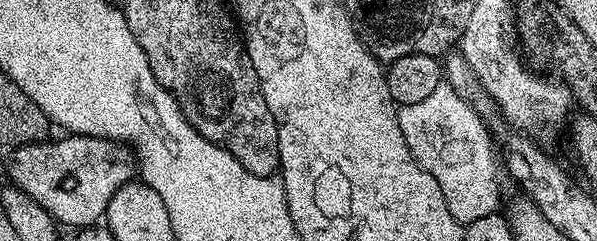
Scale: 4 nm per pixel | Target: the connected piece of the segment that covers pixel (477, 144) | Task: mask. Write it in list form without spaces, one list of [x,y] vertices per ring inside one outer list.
[[[442,84],[423,100],[415,104],[400,107],[397,112],[399,128],[403,128],[403,140],[407,140],[407,148],[411,148],[411,156],[443,188],[443,200],[447,200],[447,208],[456,222],[474,222],[483,220],[483,216],[498,213],[497,205],[501,202],[501,178],[497,175],[499,158],[493,155],[493,146],[489,143],[489,134],[485,131],[482,115],[473,109],[472,105],[455,88]]]

